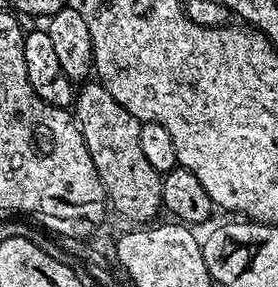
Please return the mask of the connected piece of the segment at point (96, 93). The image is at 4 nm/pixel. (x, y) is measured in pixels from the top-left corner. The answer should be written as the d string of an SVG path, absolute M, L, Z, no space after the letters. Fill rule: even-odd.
M101 82L83 83L77 89L72 111L78 129L84 134L88 154L92 154L100 182L104 182L109 207L130 220L138 220L134 222L153 221L153 216L163 211L163 173L152 170L150 163L144 159L140 146L140 126L143 121L128 114L128 110L124 110L124 106L120 106L120 102L108 94Z

